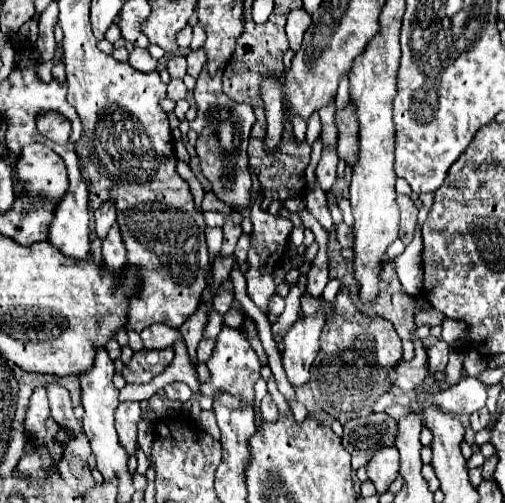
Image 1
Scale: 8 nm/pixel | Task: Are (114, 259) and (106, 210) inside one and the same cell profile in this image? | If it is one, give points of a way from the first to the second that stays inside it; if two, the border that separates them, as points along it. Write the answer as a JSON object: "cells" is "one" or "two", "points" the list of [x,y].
{"cells":"two","points":[[103,240],[107,238],[107,235],[110,233],[111,227],[114,224],[116,224]]}

